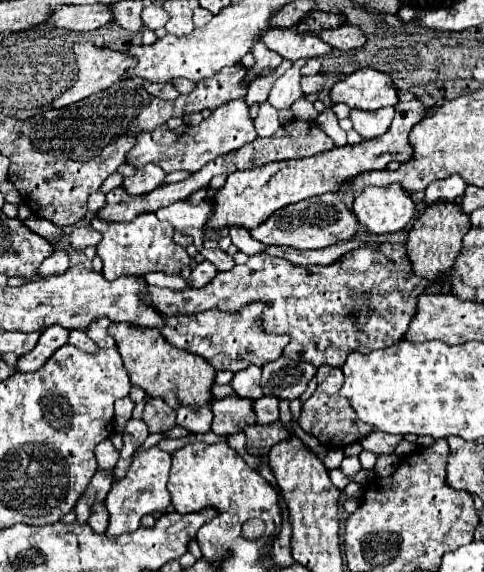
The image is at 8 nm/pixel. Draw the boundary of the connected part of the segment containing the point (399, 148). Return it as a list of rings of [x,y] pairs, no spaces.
[[[418,100],[410,102],[398,102],[396,116],[392,120],[392,126],[386,134],[374,138],[374,140],[362,140],[356,146],[342,146],[334,148],[330,152],[322,152],[318,156],[308,156],[302,160],[282,160],[264,164],[260,168],[254,168],[250,172],[234,172],[228,176],[226,184],[208,198],[212,204],[212,214],[206,220],[206,230],[222,230],[230,226],[242,226],[246,230],[256,228],[262,224],[270,214],[274,214],[278,208],[284,208],[288,204],[320,196],[326,192],[336,192],[342,182],[354,178],[360,172],[368,170],[384,170],[388,162],[406,162],[412,156],[412,148],[408,144],[408,132],[414,122],[420,122],[424,116],[424,106]]]

